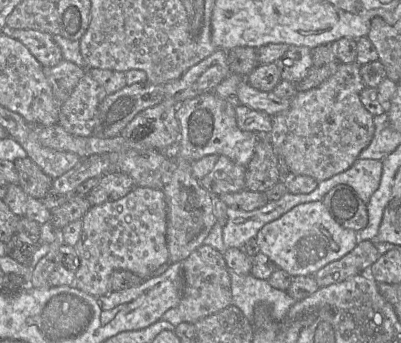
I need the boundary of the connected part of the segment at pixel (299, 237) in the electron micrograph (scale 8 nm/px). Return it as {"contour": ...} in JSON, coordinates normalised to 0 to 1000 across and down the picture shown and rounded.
{"contour":[[[805,586],[743,595],[693,638],[661,653],[641,679],[648,732],[726,805],[783,802],[823,764],[845,758],[870,738],[898,703],[893,679],[848,656],[820,621]]]}

